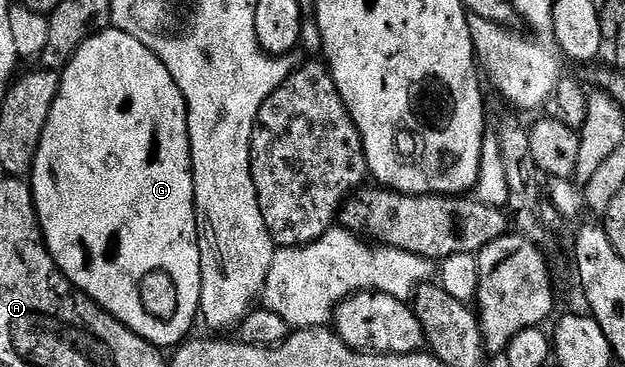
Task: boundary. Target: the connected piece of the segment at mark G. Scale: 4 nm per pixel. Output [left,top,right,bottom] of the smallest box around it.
[29,26,201,350]

